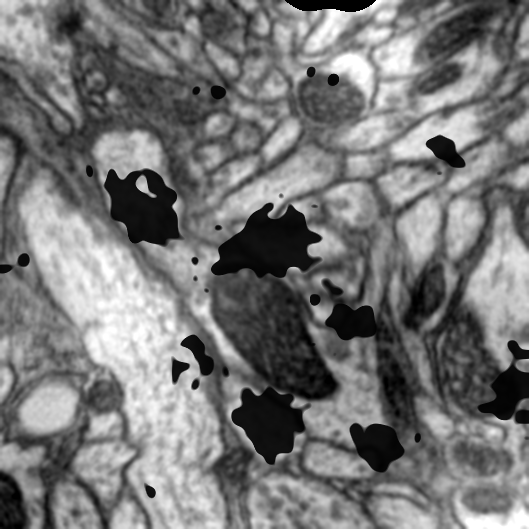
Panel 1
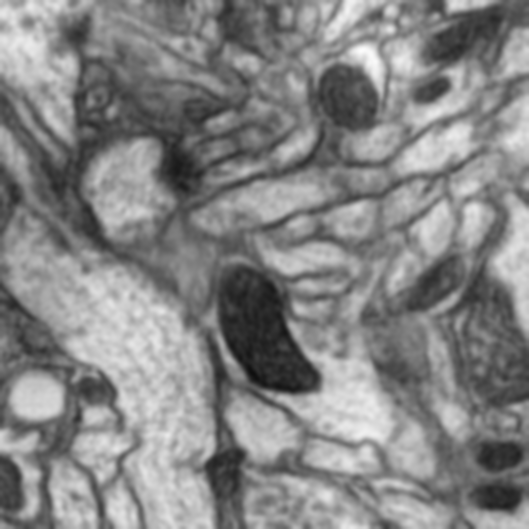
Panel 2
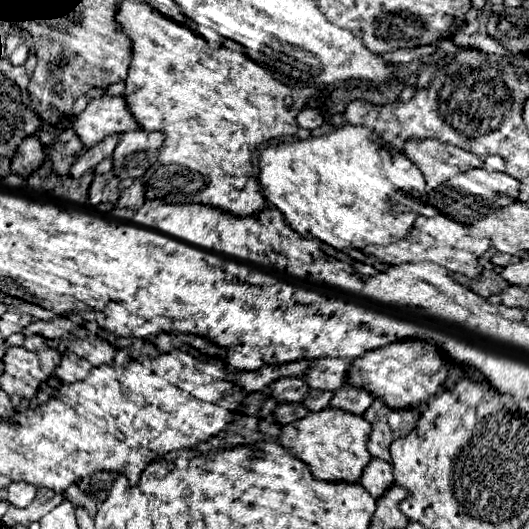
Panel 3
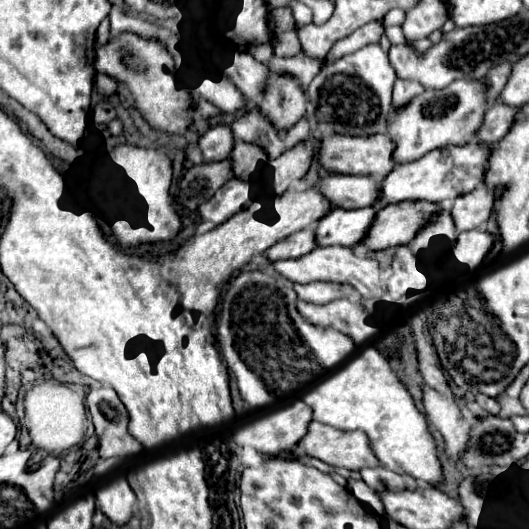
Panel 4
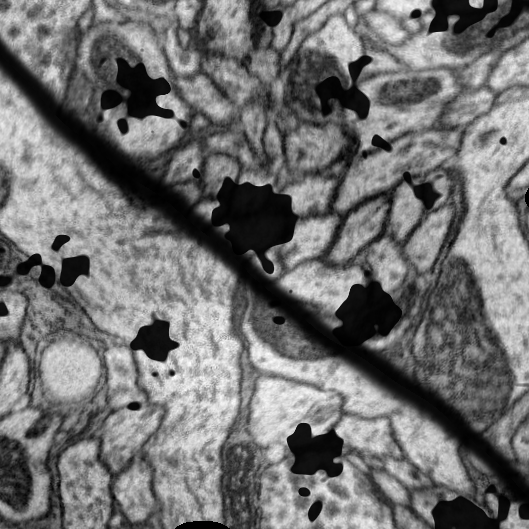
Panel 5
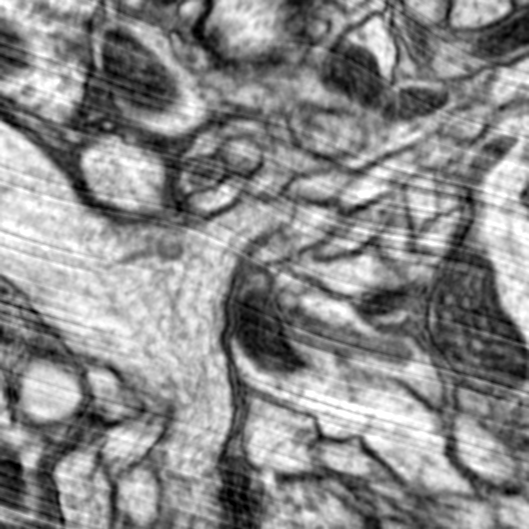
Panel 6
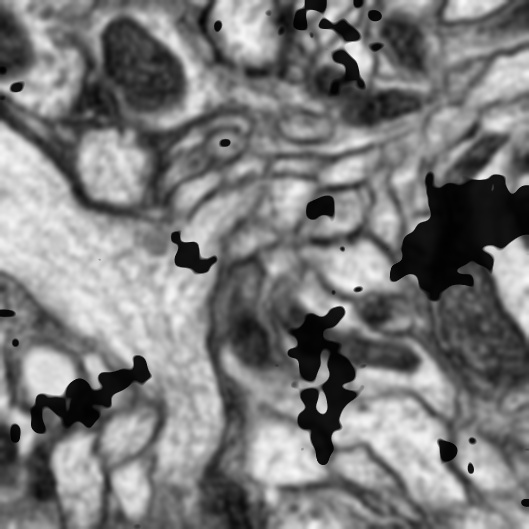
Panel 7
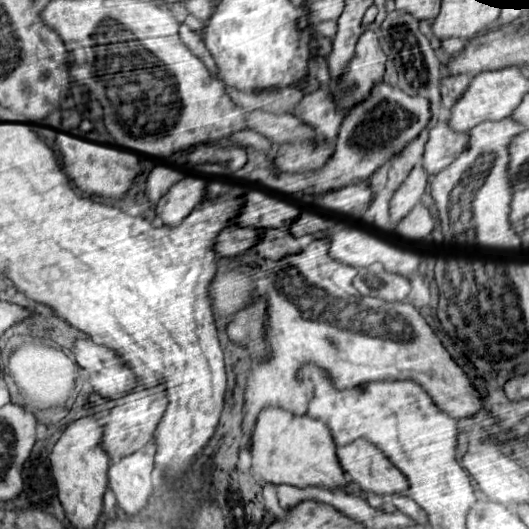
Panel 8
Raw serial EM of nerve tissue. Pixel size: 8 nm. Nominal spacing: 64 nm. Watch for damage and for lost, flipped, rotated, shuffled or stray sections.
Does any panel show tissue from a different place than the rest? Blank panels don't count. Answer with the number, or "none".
3

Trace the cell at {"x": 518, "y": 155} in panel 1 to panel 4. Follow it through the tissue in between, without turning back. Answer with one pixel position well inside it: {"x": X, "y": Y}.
{"x": 470, "y": 211}

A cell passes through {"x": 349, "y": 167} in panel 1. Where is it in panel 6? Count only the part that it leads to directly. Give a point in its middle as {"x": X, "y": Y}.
{"x": 327, "y": 186}

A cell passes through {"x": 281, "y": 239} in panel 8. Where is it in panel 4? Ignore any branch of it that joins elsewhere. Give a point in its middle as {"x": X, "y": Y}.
{"x": 317, "y": 293}

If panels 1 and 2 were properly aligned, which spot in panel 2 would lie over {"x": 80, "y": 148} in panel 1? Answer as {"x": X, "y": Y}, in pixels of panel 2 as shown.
{"x": 75, "y": 185}

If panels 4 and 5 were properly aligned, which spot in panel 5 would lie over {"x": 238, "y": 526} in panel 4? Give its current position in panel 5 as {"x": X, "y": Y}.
{"x": 252, "y": 522}

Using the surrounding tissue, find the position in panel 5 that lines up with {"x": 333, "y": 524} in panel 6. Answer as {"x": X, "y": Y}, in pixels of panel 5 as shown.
{"x": 348, "y": 502}

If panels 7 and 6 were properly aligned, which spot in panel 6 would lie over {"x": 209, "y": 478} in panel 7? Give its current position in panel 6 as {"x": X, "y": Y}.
{"x": 216, "y": 466}

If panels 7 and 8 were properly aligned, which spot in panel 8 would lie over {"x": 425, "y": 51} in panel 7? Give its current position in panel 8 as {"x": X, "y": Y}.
{"x": 422, "y": 64}

